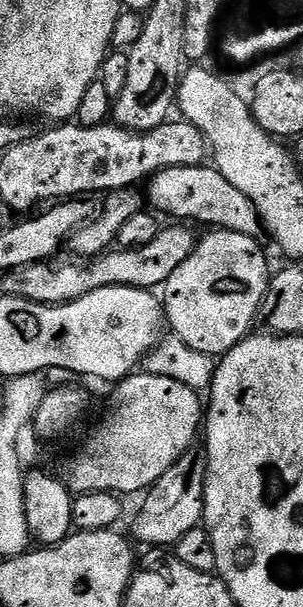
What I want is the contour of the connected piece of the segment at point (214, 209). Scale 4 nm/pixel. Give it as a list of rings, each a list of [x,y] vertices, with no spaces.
[[[212,164],[160,170],[148,179],[147,202],[158,215],[170,214],[173,220],[184,220],[189,224],[202,222],[209,226],[205,228],[239,232],[248,238],[260,239],[263,234],[261,216],[255,204],[251,204],[251,200],[247,200],[247,196],[243,196],[243,192],[239,192],[239,188]]]

